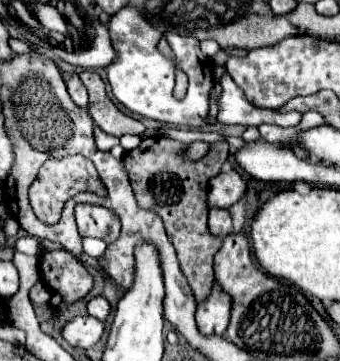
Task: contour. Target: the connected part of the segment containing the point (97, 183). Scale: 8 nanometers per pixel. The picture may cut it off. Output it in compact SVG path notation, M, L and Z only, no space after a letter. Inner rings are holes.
M76 155L76 157L62 157L62 159L54 159L50 157L42 167L40 173L36 177L36 181L30 187L30 205L36 213L36 217L40 221L58 221L64 203L78 191L90 190L100 195L106 196L106 189L102 185L94 165L90 163L90 159Z

